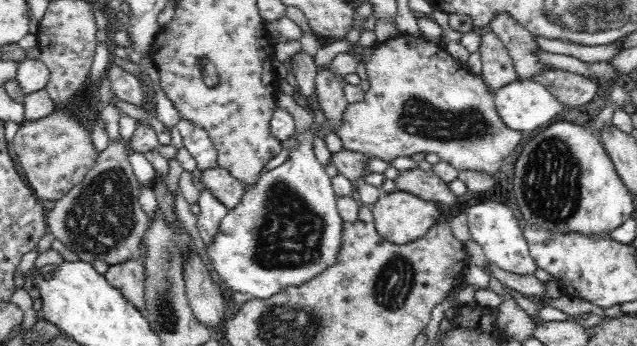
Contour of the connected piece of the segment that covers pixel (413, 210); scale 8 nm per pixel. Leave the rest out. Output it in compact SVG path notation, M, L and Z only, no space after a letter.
M399 190L380 197L374 205L370 206L370 209L380 237L396 245L406 245L410 241L416 241L426 235L436 222L447 216L446 211L438 203L420 199L419 196Z

